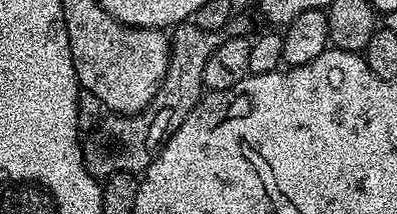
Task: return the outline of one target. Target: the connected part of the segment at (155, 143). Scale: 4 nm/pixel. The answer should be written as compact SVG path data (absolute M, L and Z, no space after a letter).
M192 22L176 25L172 29L169 65L165 77L157 85L155 98L151 98L151 102L142 112L134 112L131 116L106 115L101 125L84 137L81 158L86 170L94 178L114 176L117 172L141 174L147 166L151 166L151 162L161 151L161 145L203 98L203 66L207 58L215 54L222 39L221 32L199 30Z

